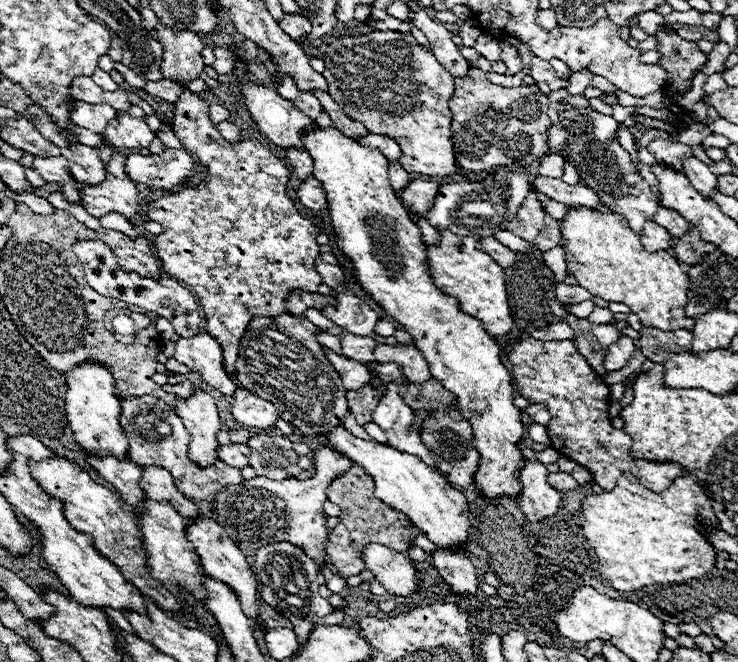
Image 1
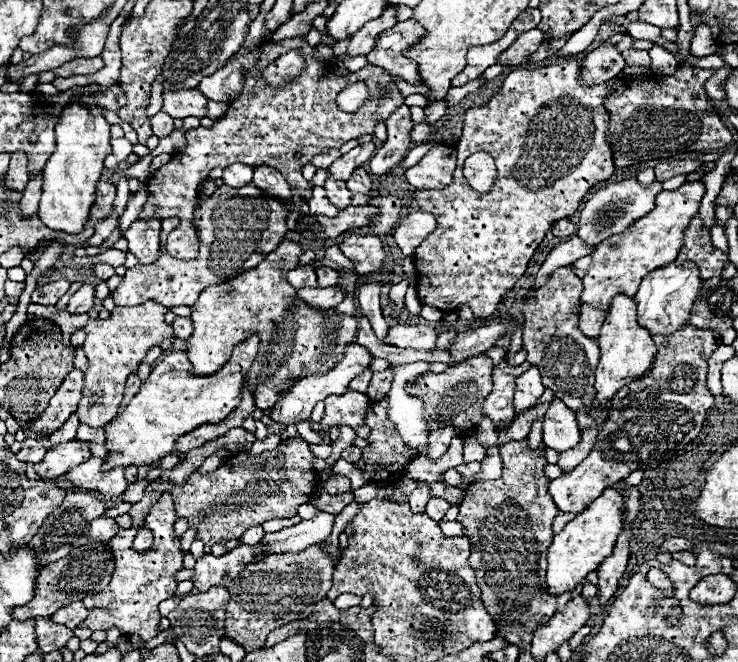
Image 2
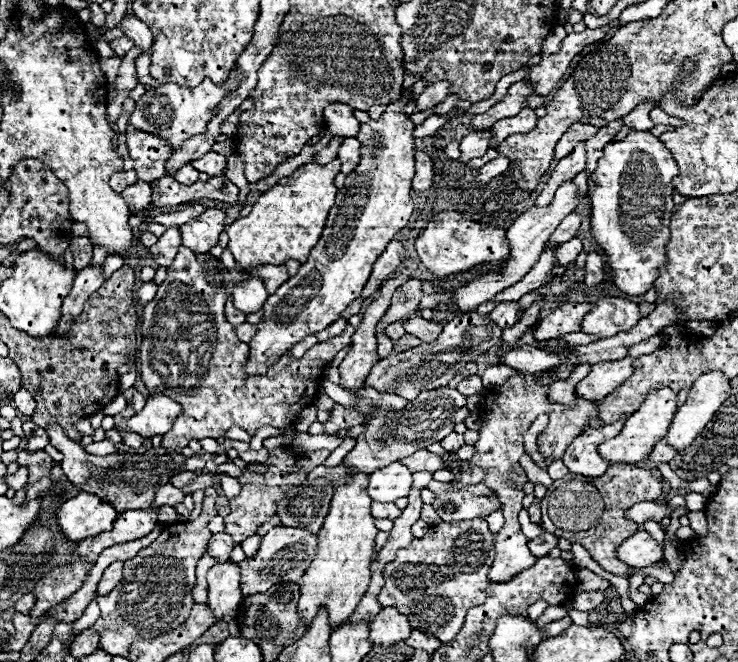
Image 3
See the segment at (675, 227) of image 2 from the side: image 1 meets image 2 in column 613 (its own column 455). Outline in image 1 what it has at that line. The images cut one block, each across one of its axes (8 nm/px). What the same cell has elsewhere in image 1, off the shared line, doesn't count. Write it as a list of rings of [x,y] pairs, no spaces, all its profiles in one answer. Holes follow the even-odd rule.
[[[442,230],[440,236],[440,246],[426,248],[434,284],[446,296],[454,296],[458,300],[458,308],[462,308],[464,314],[470,314],[486,324],[484,330],[490,336],[508,334],[514,326],[514,320],[508,306],[504,270],[486,252],[476,250],[476,242],[480,240],[478,236],[456,236],[450,230]]]

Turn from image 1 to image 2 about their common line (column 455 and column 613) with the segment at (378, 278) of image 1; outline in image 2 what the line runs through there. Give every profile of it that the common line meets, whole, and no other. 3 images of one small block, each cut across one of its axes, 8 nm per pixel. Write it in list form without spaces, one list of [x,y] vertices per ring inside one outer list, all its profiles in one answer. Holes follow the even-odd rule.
[[[616,294],[612,298],[612,304],[608,308],[606,320],[600,328],[600,336],[598,336],[598,344],[600,344],[600,362],[596,368],[596,408],[600,408],[600,412],[578,412],[578,426],[584,428],[592,428],[592,426],[602,426],[604,420],[608,418],[608,402],[612,400],[612,396],[626,384],[624,380],[634,380],[636,376],[642,376],[644,372],[648,372],[648,368],[652,366],[652,360],[656,358],[656,344],[652,342],[650,332],[638,324],[636,320],[636,302],[626,296],[626,294]]]

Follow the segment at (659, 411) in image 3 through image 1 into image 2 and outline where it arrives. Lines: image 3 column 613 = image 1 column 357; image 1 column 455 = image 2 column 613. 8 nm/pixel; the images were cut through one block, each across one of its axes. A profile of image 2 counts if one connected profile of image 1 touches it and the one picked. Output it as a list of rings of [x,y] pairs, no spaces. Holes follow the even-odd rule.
[[[606,488],[594,502],[588,504],[586,510],[582,510],[558,534],[554,534],[552,544],[548,546],[548,570],[546,570],[546,584],[552,594],[574,590],[576,584],[584,582],[588,572],[596,570],[602,564],[602,560],[606,560],[612,554],[616,538],[622,528],[622,508],[624,496],[614,488]]]

